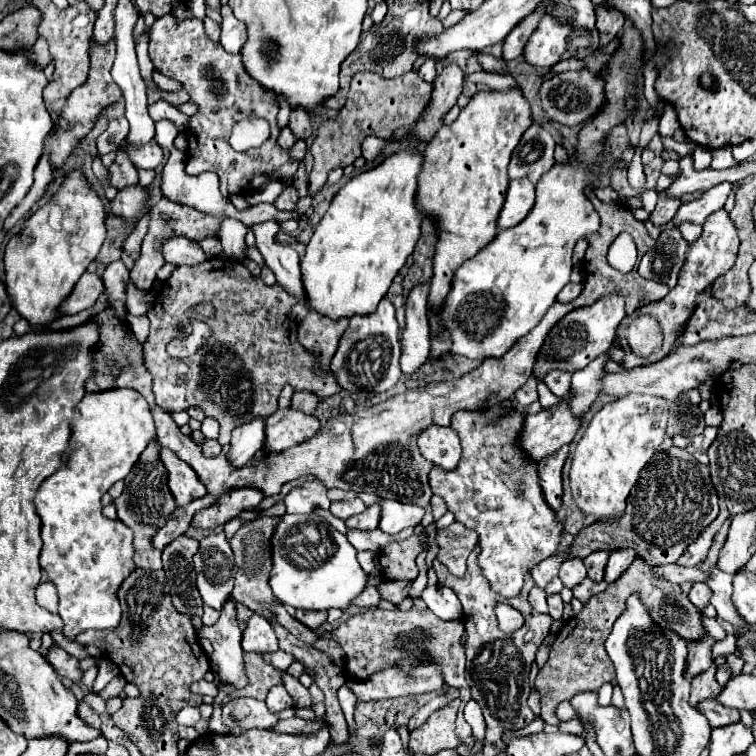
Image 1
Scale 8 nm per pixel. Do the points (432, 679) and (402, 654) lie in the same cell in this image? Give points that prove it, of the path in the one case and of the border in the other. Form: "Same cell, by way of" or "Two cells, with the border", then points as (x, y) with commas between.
Two cells, with the border (379, 669), (387, 668), (389, 665), (399, 665), (403, 669), (409, 670), (411, 665), (417, 661), (434, 661), (442, 669), (446, 688)

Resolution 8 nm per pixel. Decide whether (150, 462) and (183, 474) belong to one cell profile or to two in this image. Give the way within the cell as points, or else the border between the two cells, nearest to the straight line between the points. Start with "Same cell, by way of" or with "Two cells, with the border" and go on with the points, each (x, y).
Two cells, with the border (159, 445), (160, 458), (167, 468), (168, 486), (177, 507)

